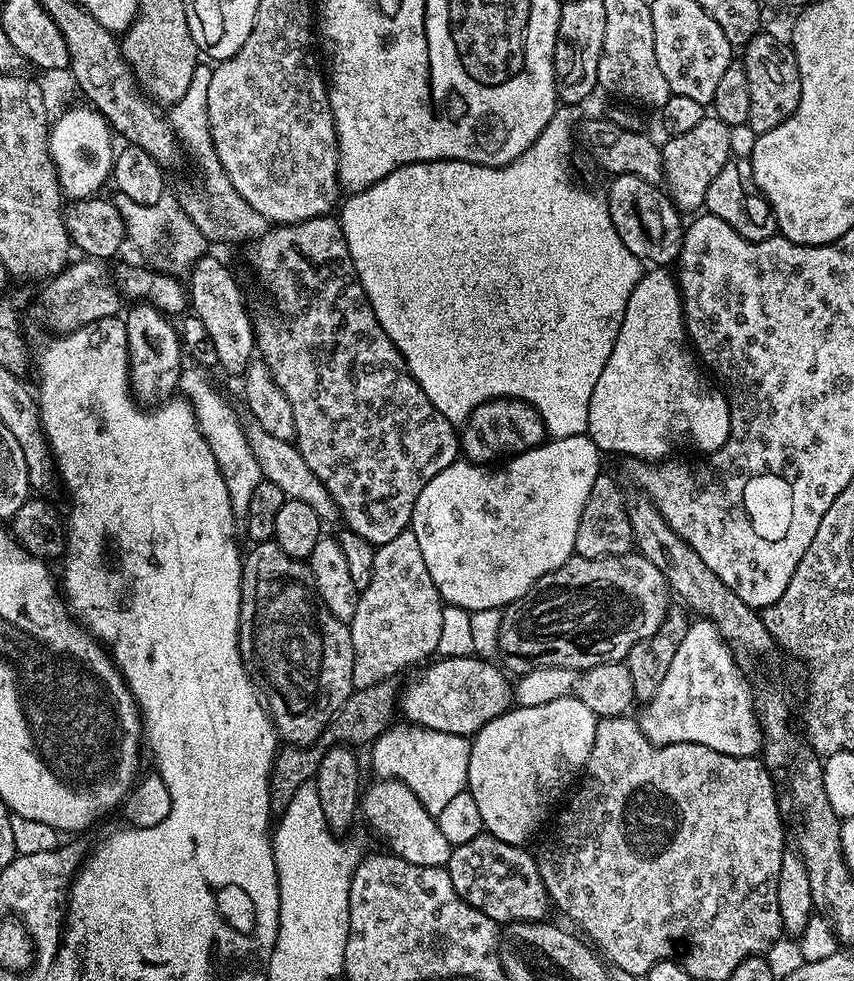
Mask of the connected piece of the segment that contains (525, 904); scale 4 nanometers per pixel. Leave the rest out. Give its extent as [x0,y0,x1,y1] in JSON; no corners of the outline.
[447,834,550,926]

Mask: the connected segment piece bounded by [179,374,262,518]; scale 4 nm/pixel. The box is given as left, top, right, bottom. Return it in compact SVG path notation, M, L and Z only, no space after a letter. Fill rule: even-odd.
M181 375L179 391L183 399L191 404L196 424L218 462L226 490L230 494L232 512L237 518L242 518L246 514L246 506L250 506L250 494L254 494L254 486L258 486L262 478L258 458L254 458L254 450L250 448L245 425L236 424L235 410L224 401L223 394L206 377Z

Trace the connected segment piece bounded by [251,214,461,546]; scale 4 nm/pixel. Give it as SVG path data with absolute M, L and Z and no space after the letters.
M329 214L310 218L306 222L297 224L278 224L269 227L268 232L254 240L252 248L252 268L256 271L258 279L264 283L266 291L272 295L272 300L276 303L277 316L268 316L265 320L257 319L254 327L256 329L256 347L259 359L262 359L270 366L270 372L274 374L274 382L282 386L282 394L290 398L290 406L294 409L294 426L296 427L296 439L294 441L297 450L306 458L306 466L318 474L322 486L330 490L334 502L340 508L340 514L347 531L362 534L366 542L377 546L390 542L390 538L398 538L398 534L409 531L412 522L412 511L414 502L418 502L418 494L446 466L457 463L461 455L460 438L457 429L426 398L426 394L418 386L418 382L408 372L408 367L404 364L404 356L390 342L386 330L378 322L374 310L368 301L368 295L364 293L364 285L360 282L360 277L356 274L356 267L350 258L350 250L346 246L346 238L340 229L339 219L335 215Z

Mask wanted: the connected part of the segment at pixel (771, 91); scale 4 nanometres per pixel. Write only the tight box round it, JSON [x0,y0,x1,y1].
[742,30,800,134]

